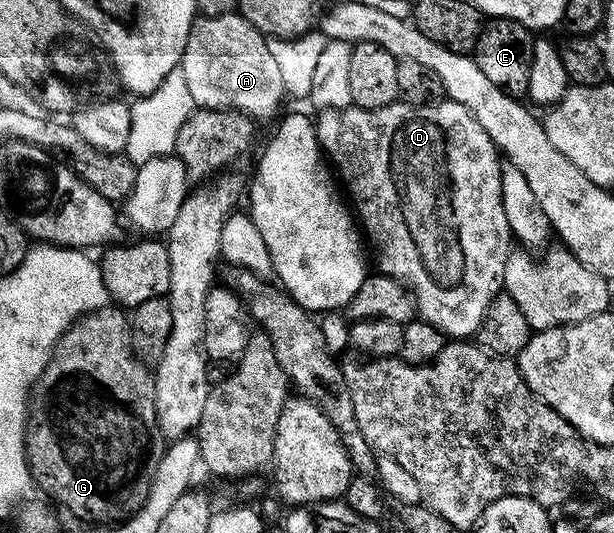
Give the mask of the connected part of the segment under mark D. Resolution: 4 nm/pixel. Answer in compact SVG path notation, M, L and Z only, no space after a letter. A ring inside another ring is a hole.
M397 100L390 103L386 108L378 108L377 110L361 110L359 106L350 105L342 110L325 110L319 117L315 119L315 123L320 148L324 151L327 161L334 167L339 181L341 183L344 181L348 185L348 194L353 198L353 203L368 204L370 194L372 194L372 198L376 198L374 194L378 194L378 198L380 196L386 198L386 200L392 198L392 202L394 202L394 194L396 194L398 216L400 216L400 220L404 224L404 226L396 224L398 226L398 236L402 236L406 240L406 234L404 234L404 230L406 230L410 240L412 240L412 244L408 242L408 246L406 246L404 242L398 242L398 246L396 246L396 242L382 240L380 242L382 244L382 251L386 250L388 252L390 250L390 252L396 252L396 254L377 255L376 262L380 264L378 266L379 273L398 280L402 285L411 290L413 298L416 299L417 315L423 321L434 324L434 328L441 330L449 339L471 339L480 329L482 320L486 316L486 308L494 300L494 296L501 293L503 270L506 268L510 251L508 242L511 243L513 241L513 234L507 226L506 214L503 212L502 206L502 180L500 179L502 162L498 157L496 145L490 140L490 136L486 136L482 124L478 124L478 120L474 120L472 113L466 108L462 108L462 104L449 100L432 100L423 106L412 106L403 100Z

